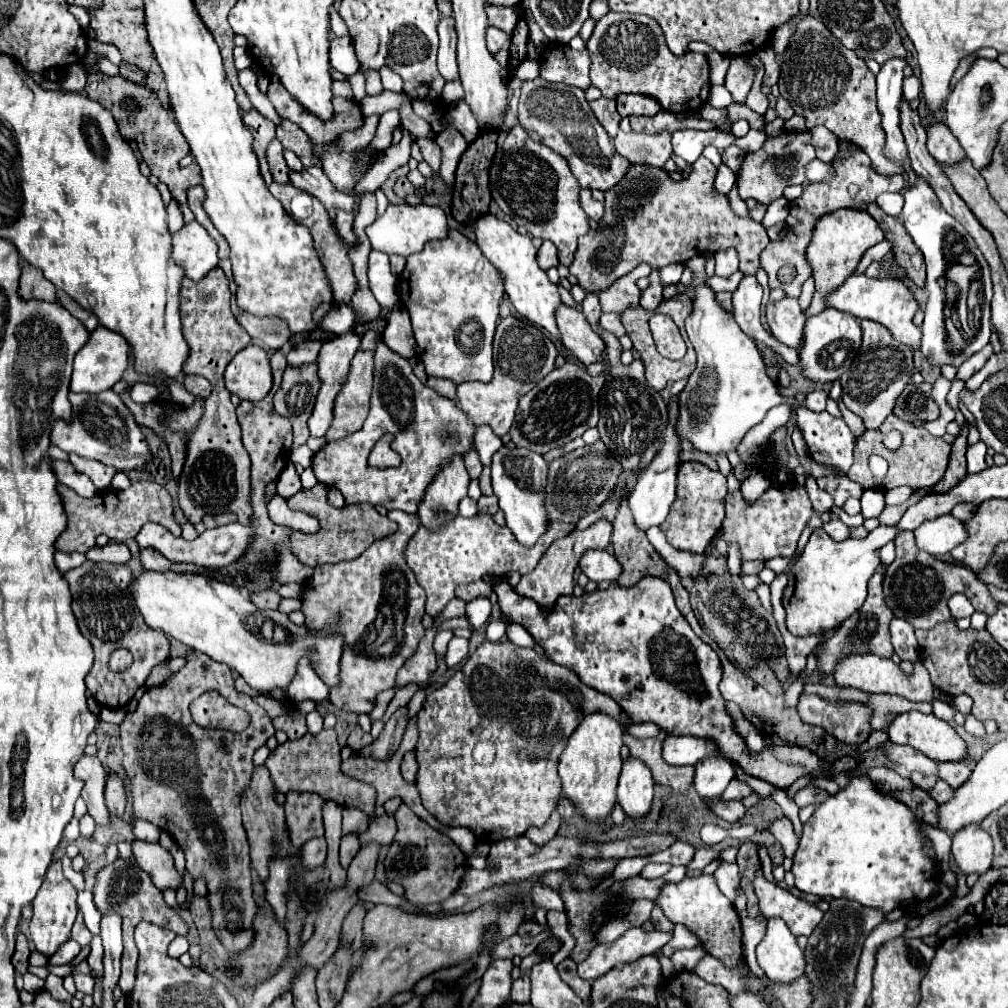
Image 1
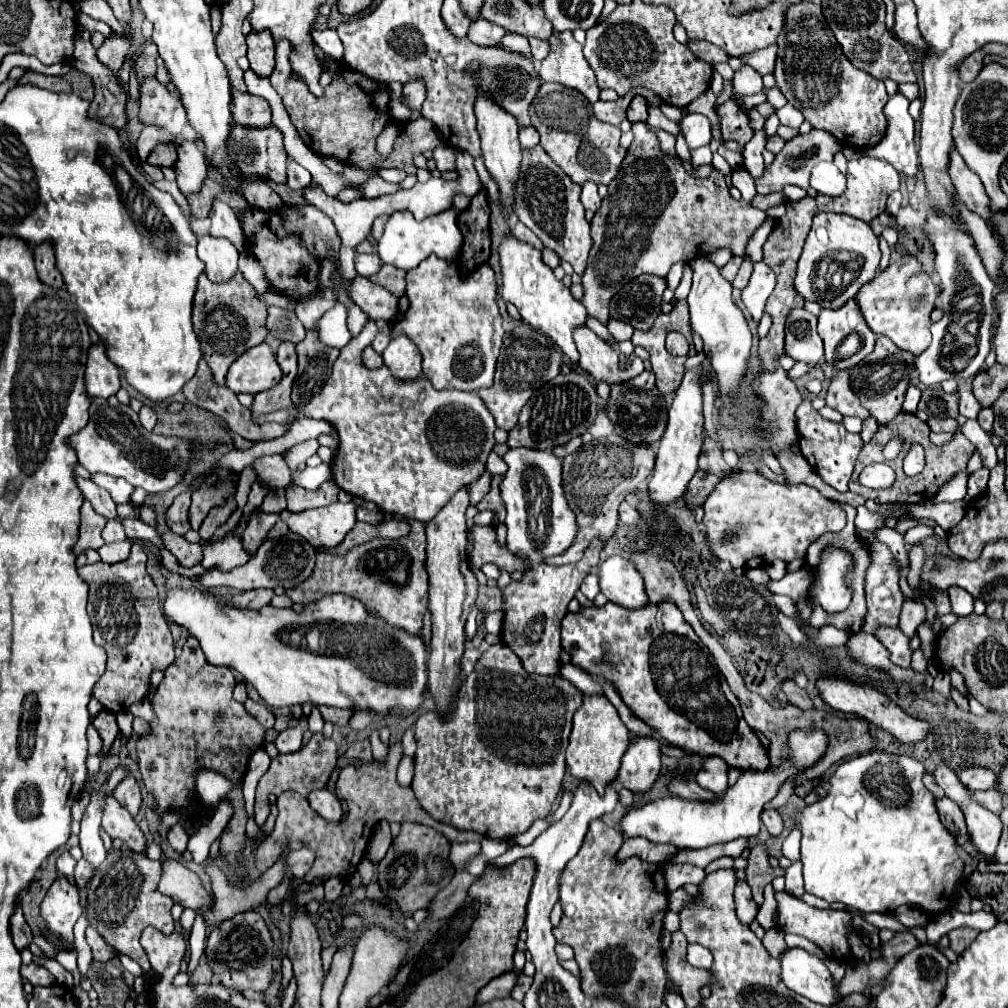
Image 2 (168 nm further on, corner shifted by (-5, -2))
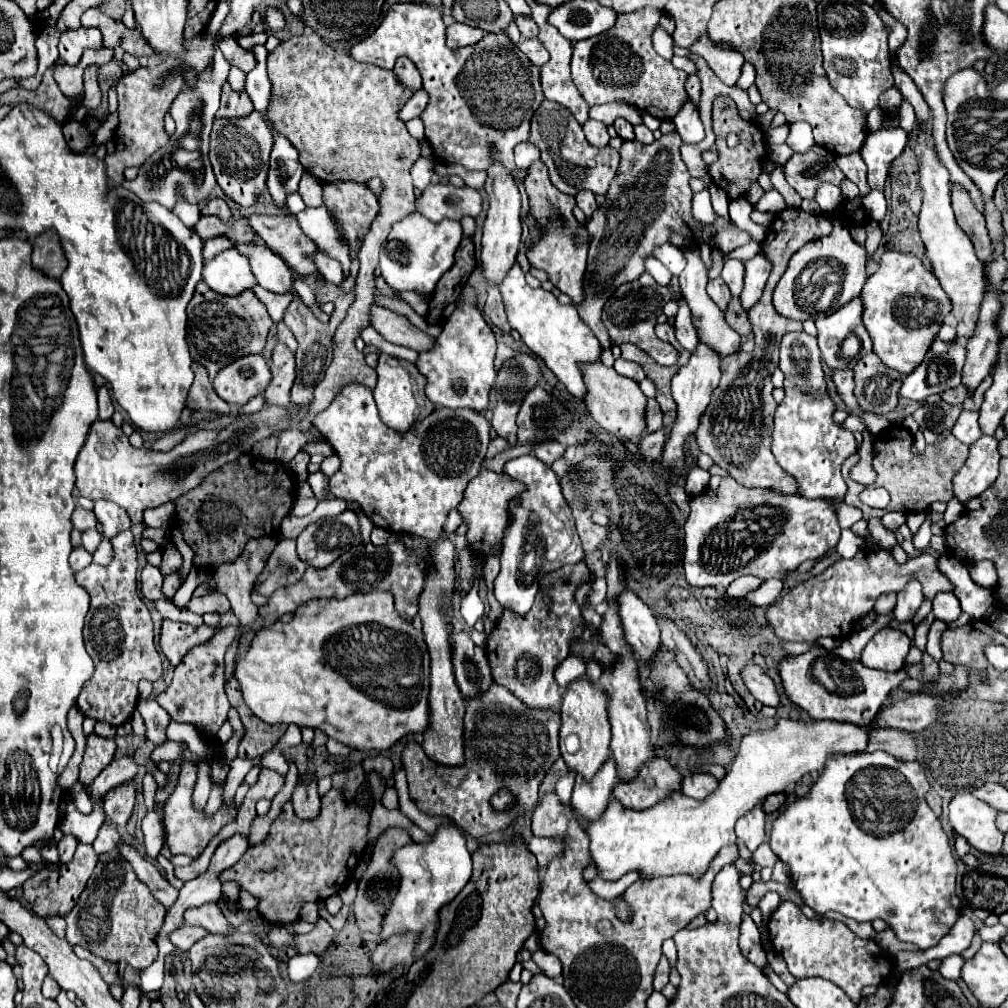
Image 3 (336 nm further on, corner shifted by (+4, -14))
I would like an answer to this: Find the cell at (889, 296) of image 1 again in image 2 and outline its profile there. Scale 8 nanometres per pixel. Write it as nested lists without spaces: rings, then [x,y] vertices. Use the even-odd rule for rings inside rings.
[[[902,257],[890,263],[886,271],[880,271],[876,279],[866,283],[858,291],[856,303],[874,333],[886,335],[894,345],[918,357],[930,345],[930,313],[934,309],[936,297],[938,287],[922,271],[920,263],[914,257]]]

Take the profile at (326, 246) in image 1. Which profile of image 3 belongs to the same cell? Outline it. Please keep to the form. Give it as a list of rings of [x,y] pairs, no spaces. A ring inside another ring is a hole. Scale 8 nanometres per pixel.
[[[373,305],[371,307],[371,325],[391,343],[405,345],[417,353],[431,351],[435,347],[435,339],[423,331],[419,331],[415,325],[409,323],[407,317],[389,311],[385,307]]]

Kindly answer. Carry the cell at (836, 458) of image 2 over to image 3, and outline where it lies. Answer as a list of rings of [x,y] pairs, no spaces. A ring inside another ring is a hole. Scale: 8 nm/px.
[[[805,331],[787,333],[781,341],[779,369],[785,373],[785,399],[775,411],[773,455],[781,469],[795,477],[799,495],[807,499],[843,497],[847,483],[841,477],[841,465],[855,453],[855,437],[833,419],[835,403],[827,391],[817,339]]]

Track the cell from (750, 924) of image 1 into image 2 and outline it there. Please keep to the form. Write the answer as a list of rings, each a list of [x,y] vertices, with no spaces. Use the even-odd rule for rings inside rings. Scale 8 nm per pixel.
[[[771,883],[764,889],[764,903],[760,905],[756,919],[764,929],[776,927],[776,901],[774,901],[774,889]]]

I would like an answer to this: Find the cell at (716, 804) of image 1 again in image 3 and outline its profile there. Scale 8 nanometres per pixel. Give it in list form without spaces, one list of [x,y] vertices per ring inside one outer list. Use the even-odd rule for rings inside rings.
[[[651,757],[651,763],[645,763],[639,769],[639,775],[635,779],[631,779],[629,783],[617,783],[613,787],[613,797],[631,809],[647,809],[647,807],[655,805],[657,801],[661,801],[663,797],[667,797],[669,791],[679,791],[679,789],[681,789],[679,771],[675,767],[671,767],[667,759]]]

